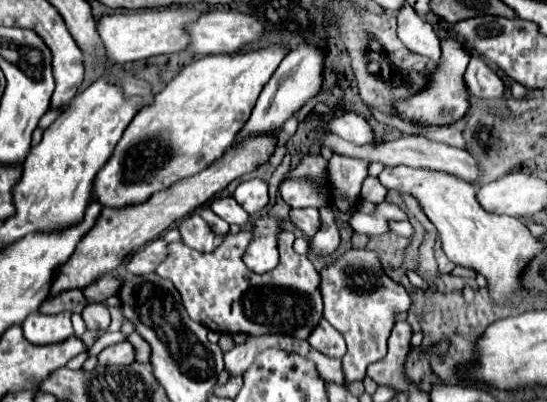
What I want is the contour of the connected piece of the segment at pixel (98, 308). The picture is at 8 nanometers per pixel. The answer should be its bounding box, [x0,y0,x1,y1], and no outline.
[82,304,110,330]

